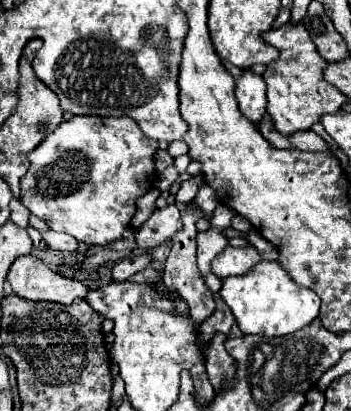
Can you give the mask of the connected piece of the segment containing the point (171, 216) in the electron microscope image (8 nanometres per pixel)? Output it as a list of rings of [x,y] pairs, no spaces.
[[[165,206],[155,210],[149,220],[139,228],[139,232],[135,234],[137,238],[137,246],[143,250],[155,248],[159,244],[163,244],[165,240],[171,240],[171,236],[181,228],[181,214],[179,208],[173,206]]]

